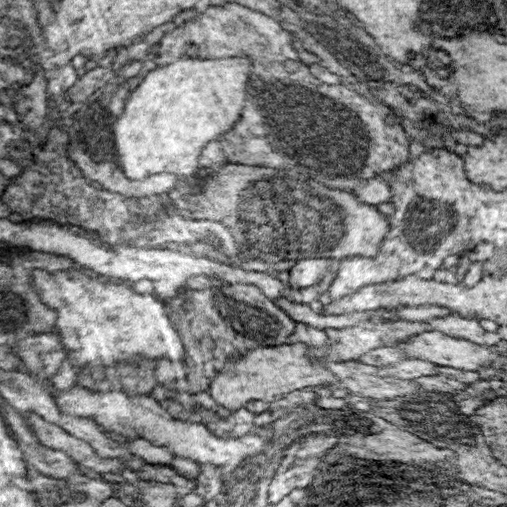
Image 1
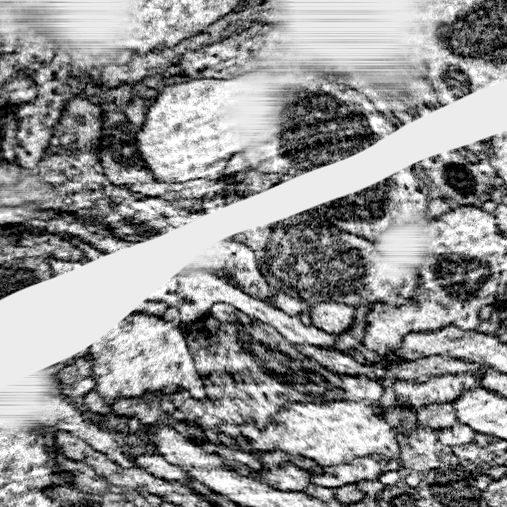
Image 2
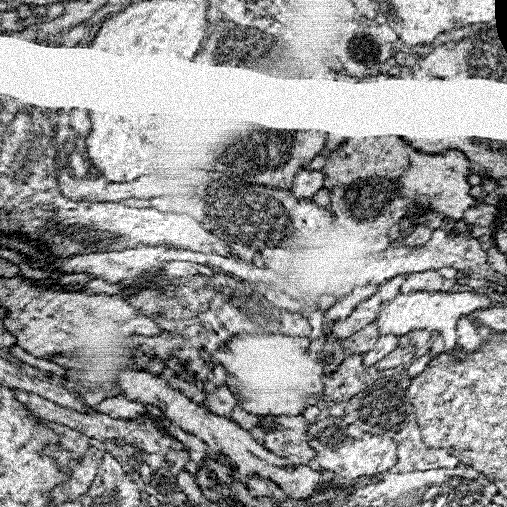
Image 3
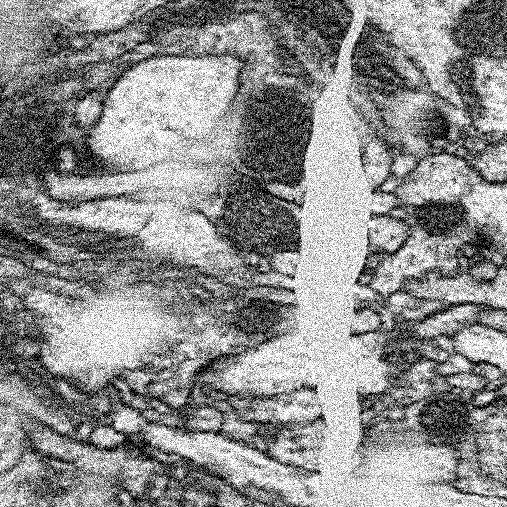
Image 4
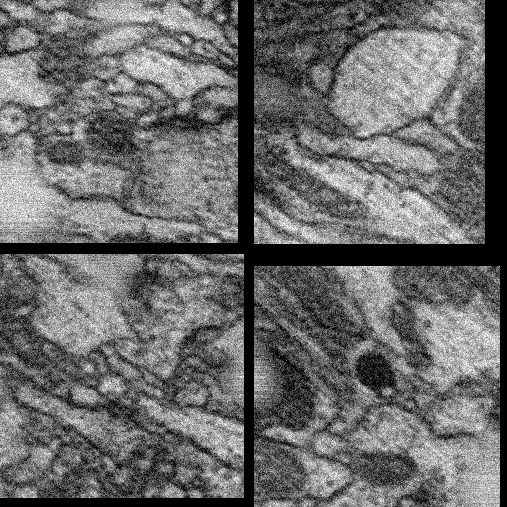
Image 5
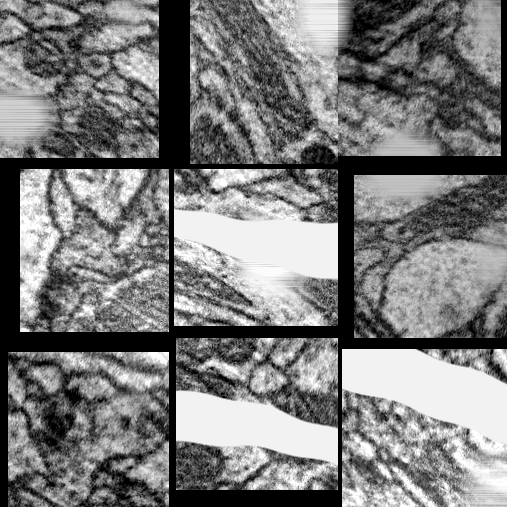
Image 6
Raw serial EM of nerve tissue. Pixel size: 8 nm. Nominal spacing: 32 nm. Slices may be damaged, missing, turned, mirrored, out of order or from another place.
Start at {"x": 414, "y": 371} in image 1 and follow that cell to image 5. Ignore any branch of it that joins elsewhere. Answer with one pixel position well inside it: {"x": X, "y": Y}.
{"x": 121, "y": 84}

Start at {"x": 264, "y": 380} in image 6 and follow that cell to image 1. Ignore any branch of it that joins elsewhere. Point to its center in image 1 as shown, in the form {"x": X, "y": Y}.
{"x": 375, "y": 192}

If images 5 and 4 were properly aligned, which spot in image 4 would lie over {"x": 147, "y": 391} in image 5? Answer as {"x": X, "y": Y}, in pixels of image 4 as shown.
{"x": 158, "y": 421}

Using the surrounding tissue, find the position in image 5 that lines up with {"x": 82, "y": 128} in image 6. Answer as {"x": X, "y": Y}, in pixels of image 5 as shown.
{"x": 94, "y": 134}

